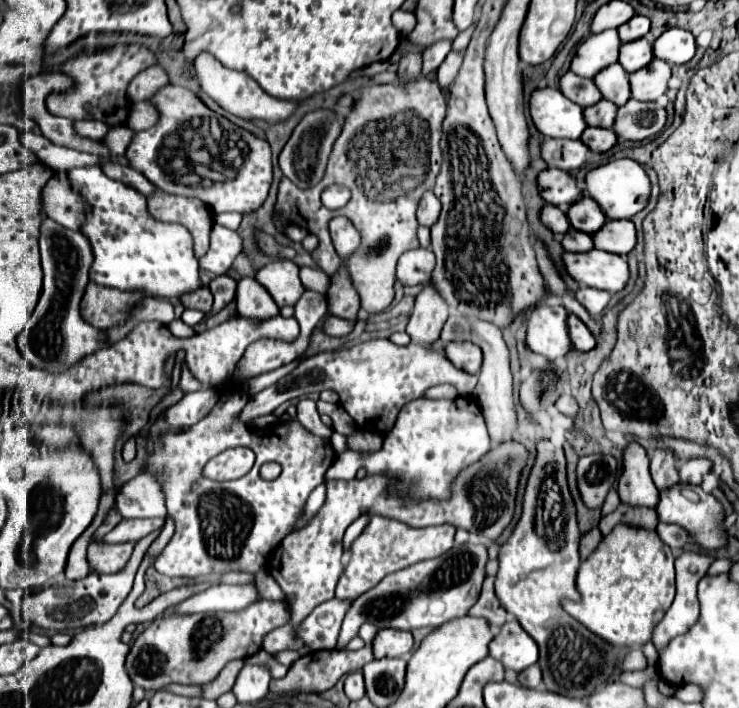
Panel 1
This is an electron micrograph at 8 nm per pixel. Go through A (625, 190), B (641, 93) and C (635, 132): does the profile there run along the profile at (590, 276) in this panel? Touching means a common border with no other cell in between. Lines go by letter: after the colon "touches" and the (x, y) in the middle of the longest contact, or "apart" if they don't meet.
A: apart
B: apart
C: apart

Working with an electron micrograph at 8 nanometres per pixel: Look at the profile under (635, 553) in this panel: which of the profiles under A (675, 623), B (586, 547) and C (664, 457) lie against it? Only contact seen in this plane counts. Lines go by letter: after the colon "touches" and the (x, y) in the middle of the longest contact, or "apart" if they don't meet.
A: touches (673, 598)
B: touches (594, 550)
C: apart

